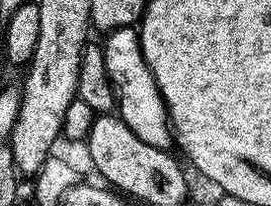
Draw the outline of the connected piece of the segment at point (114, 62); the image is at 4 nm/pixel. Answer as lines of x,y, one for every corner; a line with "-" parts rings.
131,26
118,30
110,30
104,35
105,42
101,46
103,64
107,68
107,76
113,83
113,96
116,113
143,140
143,144
151,144
151,148
169,150
174,145
173,128
169,124
169,113
165,110
165,101
161,98
155,78
151,76
151,68
147,60
143,60
141,39
138,31

